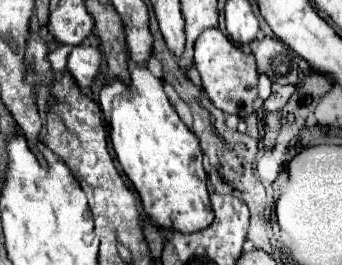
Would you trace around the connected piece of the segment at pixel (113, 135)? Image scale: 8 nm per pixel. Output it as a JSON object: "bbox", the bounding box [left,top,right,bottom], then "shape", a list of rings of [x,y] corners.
{"bbox":[100,58,214,232],"shape":[[[128,58],[128,64],[136,70],[130,72],[130,84],[116,78],[100,90],[100,108],[116,158],[138,190],[144,212],[156,224],[178,228],[180,232],[202,230],[214,220],[214,214],[208,200],[198,138],[178,118],[164,92],[162,80],[156,78],[146,64],[134,64],[132,58]]]}

